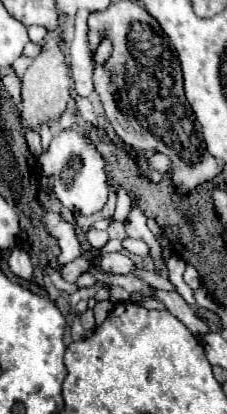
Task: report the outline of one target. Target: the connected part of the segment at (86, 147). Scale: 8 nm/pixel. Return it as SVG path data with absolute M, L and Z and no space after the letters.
M77 130L59 132L53 138L49 150L39 156L39 166L45 176L53 178L55 196L67 210L81 216L91 216L95 212L101 212L109 194L105 160L81 132Z

